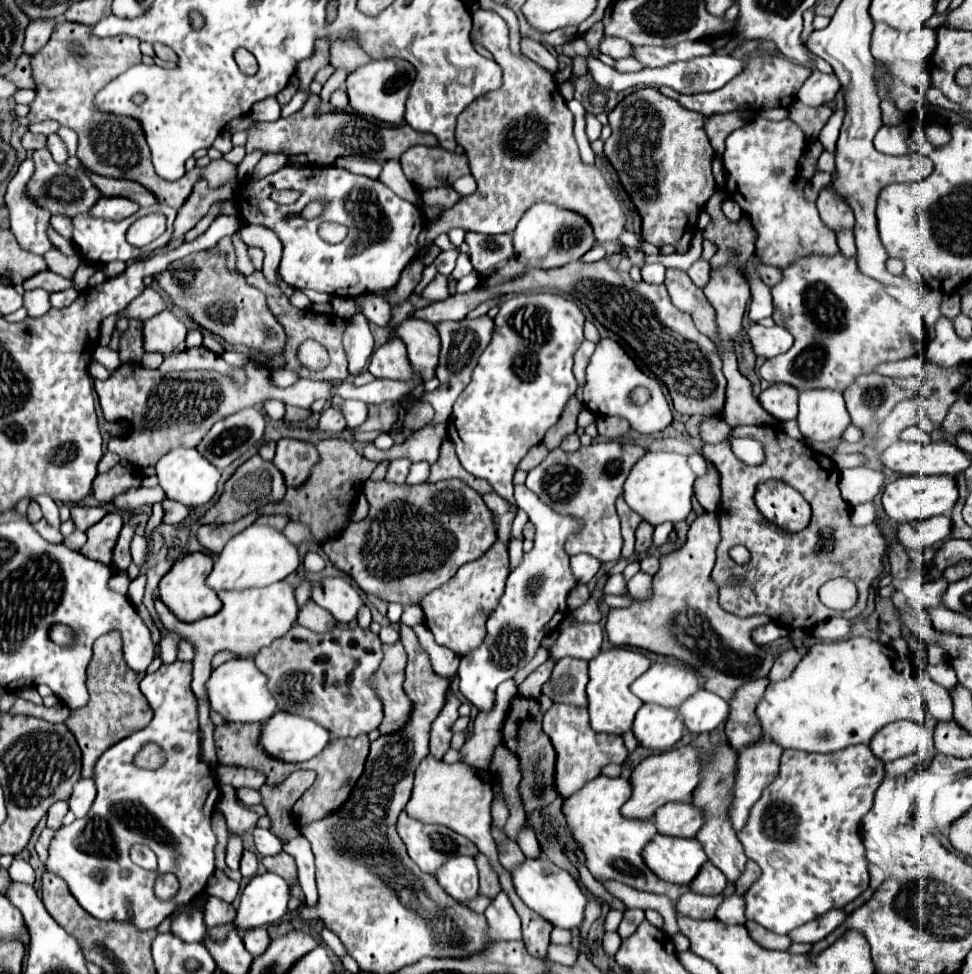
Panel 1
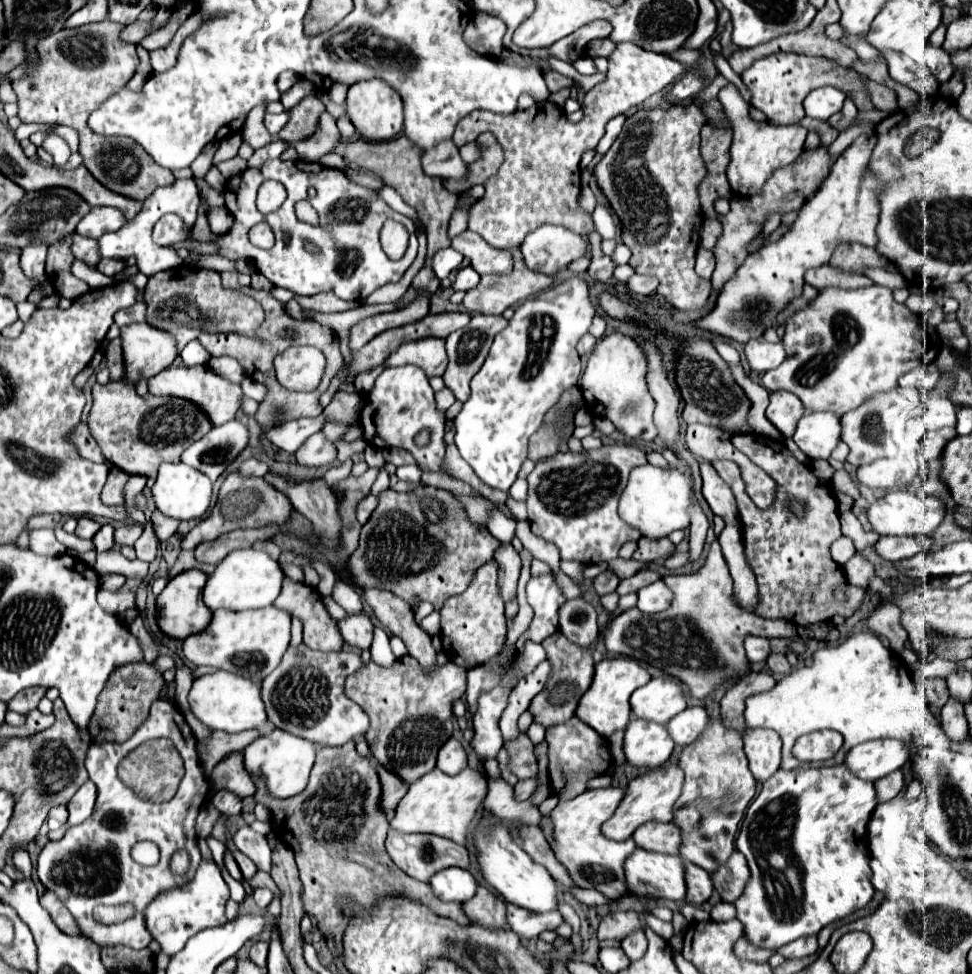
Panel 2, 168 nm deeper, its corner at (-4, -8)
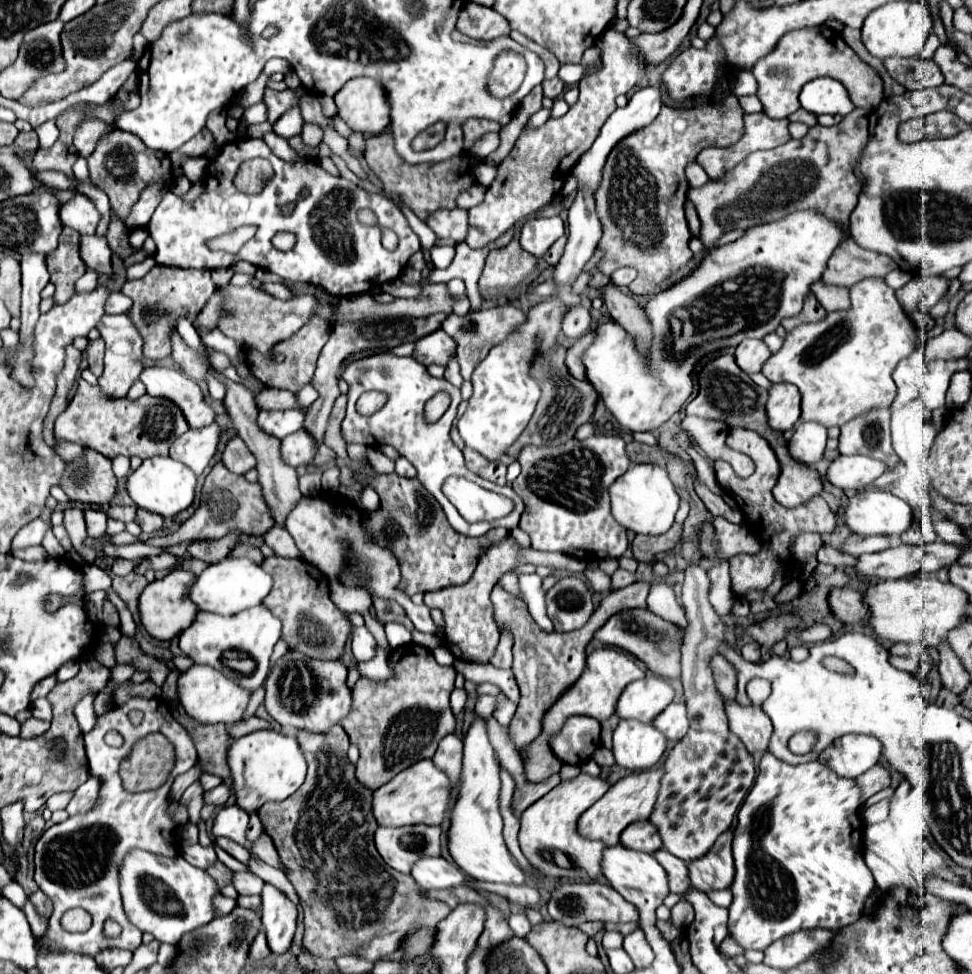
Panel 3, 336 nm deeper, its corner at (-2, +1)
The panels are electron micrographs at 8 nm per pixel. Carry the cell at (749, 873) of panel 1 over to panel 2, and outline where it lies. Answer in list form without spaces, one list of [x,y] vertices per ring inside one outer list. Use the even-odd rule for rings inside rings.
[[[734,851],[728,863],[718,867],[718,871],[714,871],[712,875],[714,875],[714,889],[720,893],[722,901],[734,903],[742,895],[750,879],[750,869],[746,865],[744,855],[740,851]]]

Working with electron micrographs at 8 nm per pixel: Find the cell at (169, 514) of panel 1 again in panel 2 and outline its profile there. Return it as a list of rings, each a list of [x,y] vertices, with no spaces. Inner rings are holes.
[[[154,511],[154,513],[152,513],[150,523],[152,523],[152,527],[154,527],[154,531],[156,531],[156,537],[158,537],[160,541],[166,541],[166,539],[172,537],[172,535],[176,533],[176,529],[178,529],[178,521],[162,515],[160,511]]]

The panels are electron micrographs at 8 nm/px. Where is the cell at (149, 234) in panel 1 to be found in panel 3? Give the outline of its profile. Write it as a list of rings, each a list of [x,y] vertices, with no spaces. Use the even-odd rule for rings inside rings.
[[[238,138],[232,144],[220,148],[210,160],[206,176],[208,192],[194,202],[184,202],[168,192],[148,222],[148,232],[156,242],[156,262],[176,268],[228,268],[236,260],[246,260],[258,268],[270,270],[290,282],[308,282],[324,288],[332,296],[362,294],[364,284],[380,286],[402,274],[408,258],[420,250],[420,240],[410,228],[406,216],[384,196],[366,192],[354,182],[332,176],[314,162],[284,162],[272,154],[272,150],[258,138]],[[266,158],[272,162],[274,176],[264,182],[262,192],[246,194],[236,188],[234,174],[244,160]],[[310,188],[308,198],[300,198],[300,190]],[[286,202],[296,202],[292,216],[280,216],[278,208]],[[370,208],[376,216],[374,226],[366,226],[358,220],[358,212]],[[240,226],[256,226],[256,238],[248,240],[238,254],[214,252],[208,248],[208,238],[228,234]],[[280,230],[296,234],[296,246],[290,252],[278,252],[272,246],[272,236]],[[382,230],[394,230],[398,246],[386,250],[382,246]]]

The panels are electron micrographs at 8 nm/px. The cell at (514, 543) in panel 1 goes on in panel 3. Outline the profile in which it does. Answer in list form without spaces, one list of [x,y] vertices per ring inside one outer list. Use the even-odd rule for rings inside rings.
[[[506,626],[500,632],[498,650],[490,662],[498,668],[510,668],[510,664],[512,664],[512,634],[510,634],[510,630],[506,630]]]

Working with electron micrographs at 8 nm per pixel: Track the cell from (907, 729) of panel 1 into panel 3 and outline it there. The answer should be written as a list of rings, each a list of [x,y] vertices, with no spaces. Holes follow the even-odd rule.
[[[846,734],[832,742],[832,746],[818,756],[818,760],[832,766],[832,770],[844,778],[858,778],[872,766],[880,764],[882,750],[884,746],[876,736]]]

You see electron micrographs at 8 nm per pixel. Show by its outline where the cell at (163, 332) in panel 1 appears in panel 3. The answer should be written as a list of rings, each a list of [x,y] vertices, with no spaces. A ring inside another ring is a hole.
[[[122,314],[122,316],[108,316],[100,320],[100,326],[98,326],[102,338],[106,340],[106,358],[104,358],[104,374],[100,376],[100,386],[104,390],[104,394],[108,396],[126,396],[132,382],[136,382],[140,378],[140,372],[144,370],[144,340],[142,336],[138,334],[138,328],[132,324],[132,320]]]

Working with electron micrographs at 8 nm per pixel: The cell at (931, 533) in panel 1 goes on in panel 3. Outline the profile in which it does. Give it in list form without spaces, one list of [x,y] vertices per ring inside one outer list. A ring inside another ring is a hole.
[[[852,534],[842,550],[846,554],[852,554],[852,556],[860,556],[860,554],[868,554],[868,552],[882,552],[888,548],[888,542],[890,538],[888,536],[860,536],[860,534]]]

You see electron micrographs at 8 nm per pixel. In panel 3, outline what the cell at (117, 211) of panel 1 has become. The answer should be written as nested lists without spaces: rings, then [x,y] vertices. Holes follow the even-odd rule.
[[[76,194],[64,204],[64,210],[60,210],[60,220],[64,222],[64,226],[70,226],[80,234],[94,234],[96,226],[102,220],[102,214],[90,198]]]

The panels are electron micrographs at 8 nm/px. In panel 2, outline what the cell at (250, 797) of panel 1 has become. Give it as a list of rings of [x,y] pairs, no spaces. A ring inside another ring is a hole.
[[[222,789],[218,791],[214,797],[212,797],[212,803],[214,807],[222,813],[222,815],[238,815],[240,809],[242,809],[242,799],[236,797],[234,793]]]

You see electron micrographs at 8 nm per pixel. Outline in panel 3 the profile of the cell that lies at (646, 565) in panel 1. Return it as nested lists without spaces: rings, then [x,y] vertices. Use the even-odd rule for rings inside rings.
[[[618,568],[618,570],[612,574],[612,590],[630,586],[630,584],[634,584],[634,582],[636,582],[636,574],[634,574],[634,572],[628,572],[628,570]]]

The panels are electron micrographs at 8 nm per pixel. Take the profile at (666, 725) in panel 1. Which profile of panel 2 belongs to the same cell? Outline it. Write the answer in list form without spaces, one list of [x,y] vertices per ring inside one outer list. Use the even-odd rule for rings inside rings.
[[[630,719],[624,735],[624,755],[630,765],[646,769],[662,767],[672,749],[674,741],[664,725],[644,719]]]

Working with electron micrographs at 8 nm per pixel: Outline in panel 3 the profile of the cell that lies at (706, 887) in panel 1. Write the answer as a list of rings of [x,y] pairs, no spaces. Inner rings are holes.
[[[658,850],[654,856],[664,866],[664,870],[668,870],[670,890],[676,892],[676,894],[686,894],[692,888],[688,864],[684,860],[680,860],[680,858],[676,858],[674,854],[670,854],[668,850]]]

